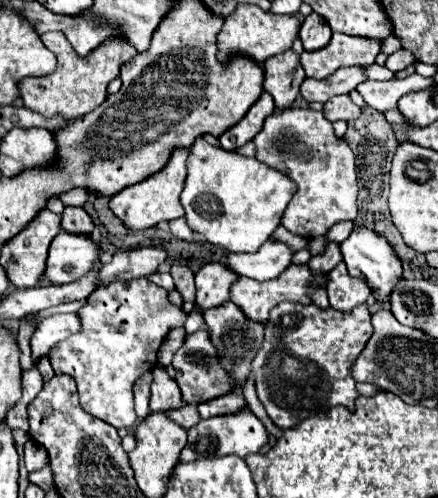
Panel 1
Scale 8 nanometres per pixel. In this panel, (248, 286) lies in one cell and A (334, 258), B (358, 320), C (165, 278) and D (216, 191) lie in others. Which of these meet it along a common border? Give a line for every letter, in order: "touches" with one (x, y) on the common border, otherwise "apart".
A: touches (316, 272)
B: touches (287, 301)
C: apart
D: apart

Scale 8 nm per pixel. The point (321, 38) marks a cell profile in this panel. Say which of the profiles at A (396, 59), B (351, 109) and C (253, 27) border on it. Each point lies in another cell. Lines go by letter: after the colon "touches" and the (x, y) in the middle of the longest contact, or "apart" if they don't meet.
A: apart
B: apart
C: touches (300, 27)

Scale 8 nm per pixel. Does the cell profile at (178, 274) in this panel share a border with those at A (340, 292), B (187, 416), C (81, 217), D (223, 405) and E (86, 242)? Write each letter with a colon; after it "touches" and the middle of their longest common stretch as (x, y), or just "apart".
A: apart
B: apart
C: apart
D: apart
E: apart

